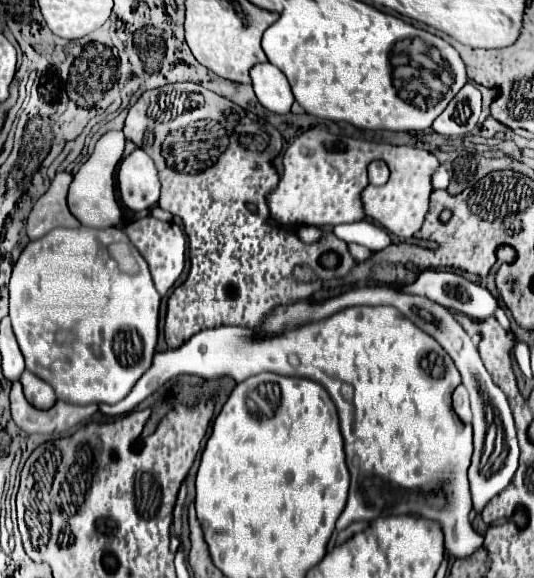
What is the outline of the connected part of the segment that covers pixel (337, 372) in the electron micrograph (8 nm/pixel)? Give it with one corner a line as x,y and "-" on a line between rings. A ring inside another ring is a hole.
351,306
339,314
333,314
331,318
323,318
323,322
311,322
311,326
303,326
303,330
293,330
291,334
255,334
255,330
241,326
219,326
203,330
187,340
181,348
155,352
151,368
137,380
133,390
113,406
99,404
99,410
105,416
127,414
159,386
179,374
197,374
203,378
231,376
235,382
243,382
259,372
301,376
319,382
337,406
347,466
351,472
349,500
337,520
337,530
345,530
351,522
359,520
369,522
381,516
417,514
441,524
445,550
453,558
467,558
483,546
483,536
473,530
469,520
471,492
467,468
473,454
473,429
471,424
464,424
455,416
451,406
451,394
457,384
461,384
461,376
435,338
403,318
403,314
399,314
399,310
393,306
-
429,356
433,356
433,362
429,368
423,368
423,360

